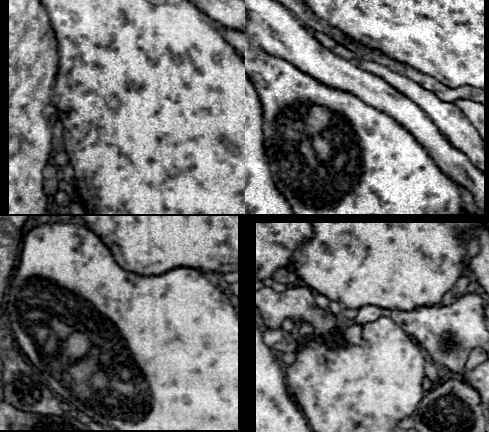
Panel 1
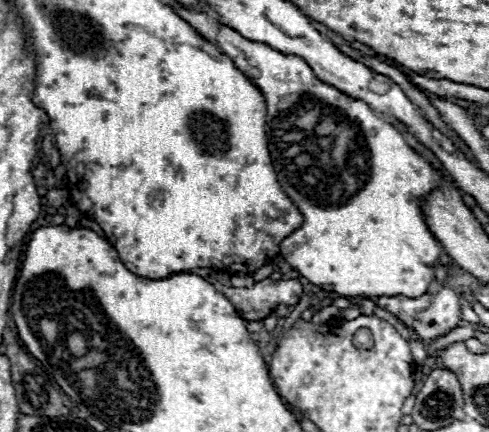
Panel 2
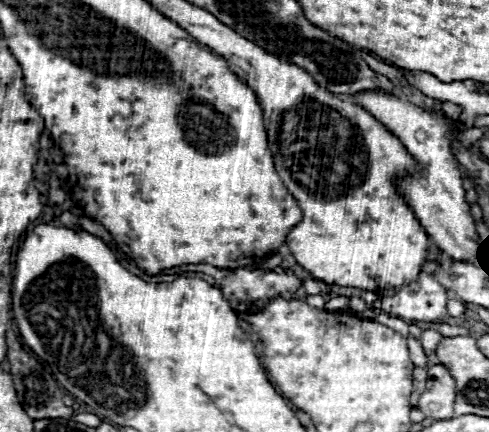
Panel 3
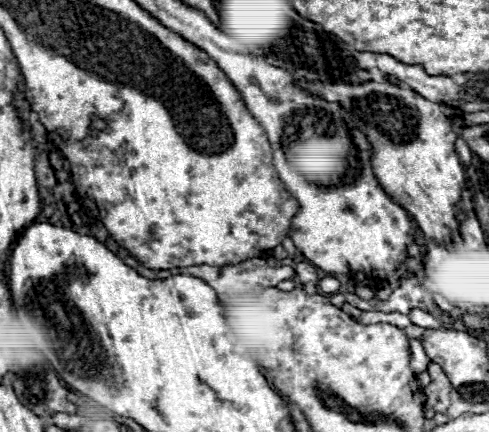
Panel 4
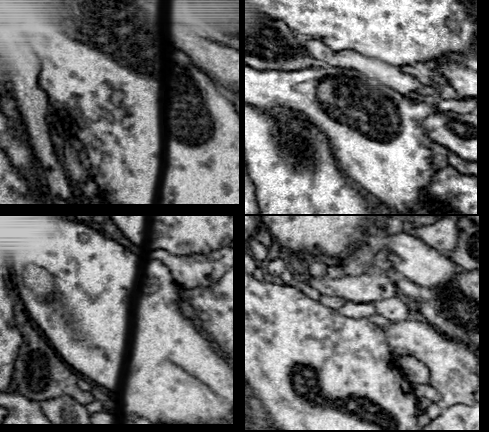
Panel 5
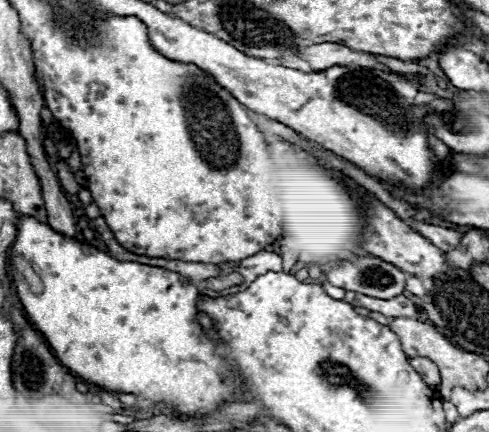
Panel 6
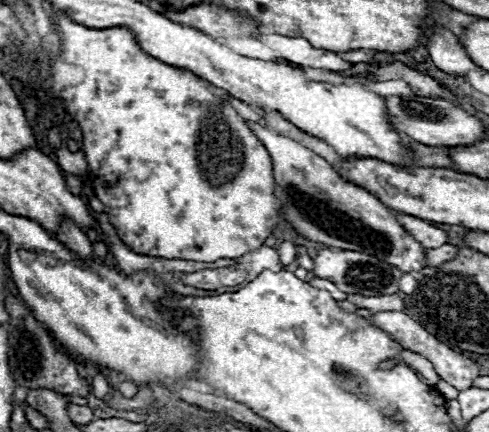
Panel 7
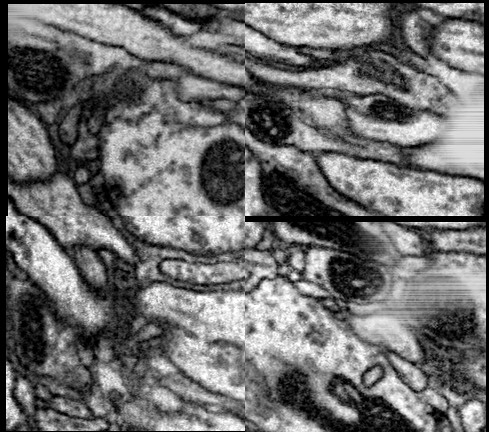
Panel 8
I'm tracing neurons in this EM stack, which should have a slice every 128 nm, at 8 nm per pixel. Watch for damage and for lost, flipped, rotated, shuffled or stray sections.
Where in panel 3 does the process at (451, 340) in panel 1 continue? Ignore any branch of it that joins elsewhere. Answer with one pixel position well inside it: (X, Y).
(430, 302)

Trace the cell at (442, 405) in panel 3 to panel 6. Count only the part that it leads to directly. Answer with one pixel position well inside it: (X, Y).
(422, 365)

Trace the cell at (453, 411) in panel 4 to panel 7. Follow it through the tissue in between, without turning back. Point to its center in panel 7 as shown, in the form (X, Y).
(460, 372)

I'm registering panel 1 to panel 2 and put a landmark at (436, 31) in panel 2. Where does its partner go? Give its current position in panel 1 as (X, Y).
(430, 29)

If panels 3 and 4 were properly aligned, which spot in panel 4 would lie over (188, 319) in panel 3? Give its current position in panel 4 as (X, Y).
(188, 319)

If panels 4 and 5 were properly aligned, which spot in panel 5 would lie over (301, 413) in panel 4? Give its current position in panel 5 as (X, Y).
(281, 410)

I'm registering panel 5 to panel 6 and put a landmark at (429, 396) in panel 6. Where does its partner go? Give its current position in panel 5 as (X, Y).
(413, 393)

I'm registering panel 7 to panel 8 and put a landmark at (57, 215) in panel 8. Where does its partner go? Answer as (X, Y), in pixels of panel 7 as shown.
(50, 211)

